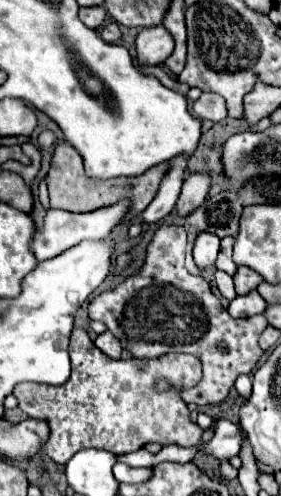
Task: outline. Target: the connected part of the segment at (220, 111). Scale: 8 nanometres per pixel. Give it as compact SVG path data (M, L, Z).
M202 94L194 106L192 106L194 114L202 120L212 120L212 122L220 122L226 118L226 104L224 98L218 94Z

